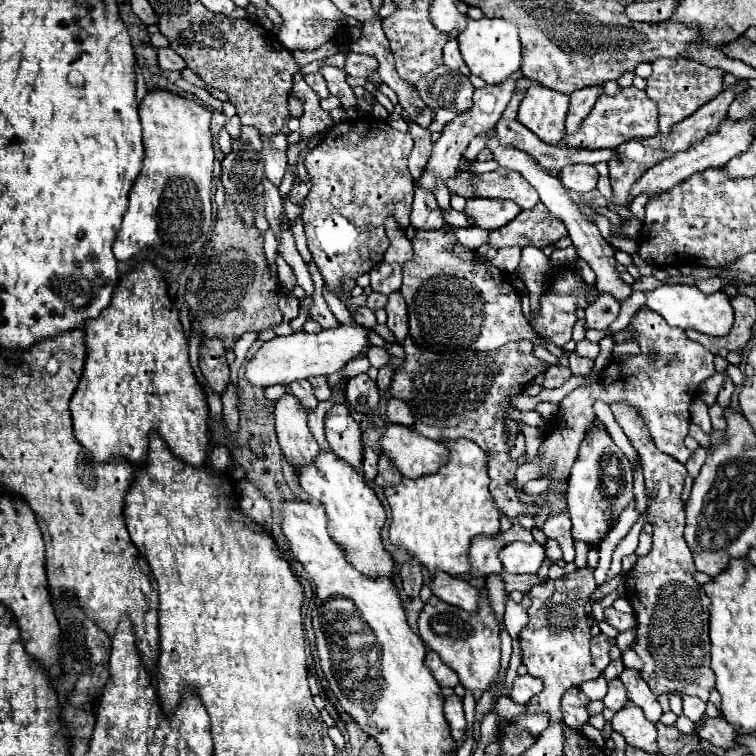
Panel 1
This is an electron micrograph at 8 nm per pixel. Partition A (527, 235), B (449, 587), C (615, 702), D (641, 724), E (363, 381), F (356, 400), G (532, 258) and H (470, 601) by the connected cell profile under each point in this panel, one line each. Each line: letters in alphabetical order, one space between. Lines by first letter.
A
B H
C
D
E F
G

